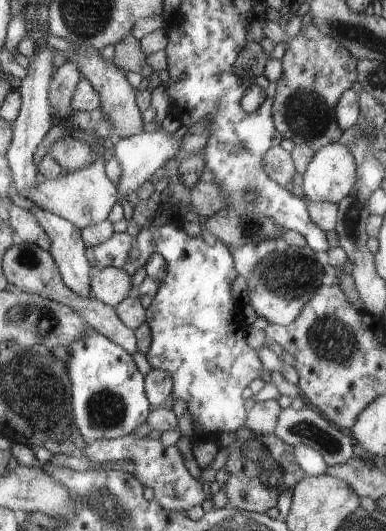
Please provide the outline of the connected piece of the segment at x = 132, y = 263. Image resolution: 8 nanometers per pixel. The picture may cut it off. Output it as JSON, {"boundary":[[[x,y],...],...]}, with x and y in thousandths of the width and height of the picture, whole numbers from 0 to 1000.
{"boundary":[[[459,411],[412,429],[376,426],[352,446],[332,437],[295,439],[249,467],[225,469],[223,480],[251,507],[303,503],[342,520],[399,475],[422,482],[433,501],[378,582],[378,608],[391,620],[378,676],[394,695],[438,699],[451,723],[438,753],[412,768],[443,768],[451,753],[474,753],[497,795],[518,808],[503,823],[521,832],[567,832],[630,806],[640,787],[630,734],[684,695],[666,661],[635,644],[630,580],[598,557],[598,535],[617,516],[606,486],[573,450],[526,433],[516,446],[492,446]]]}

